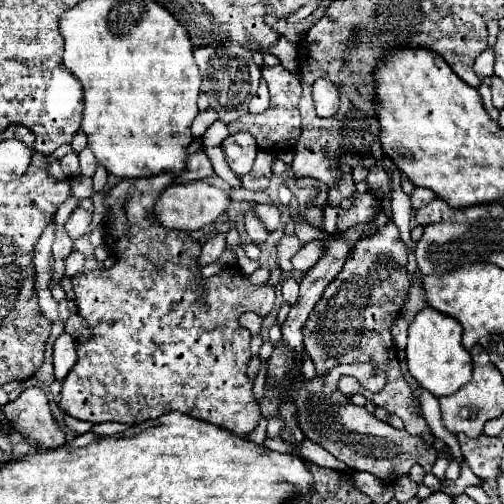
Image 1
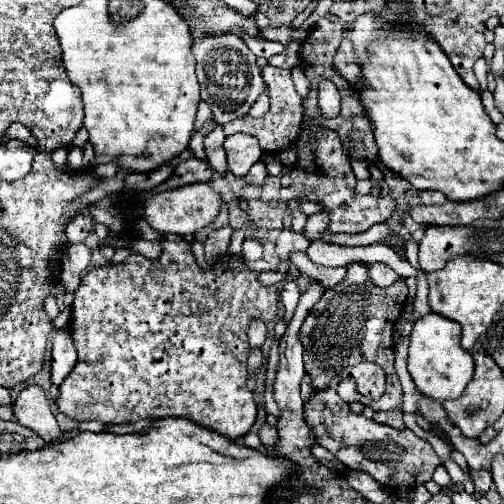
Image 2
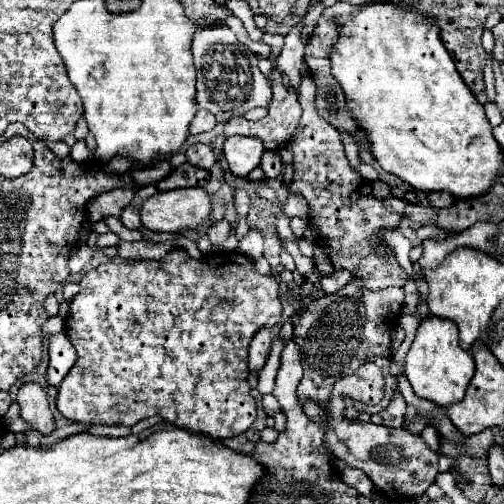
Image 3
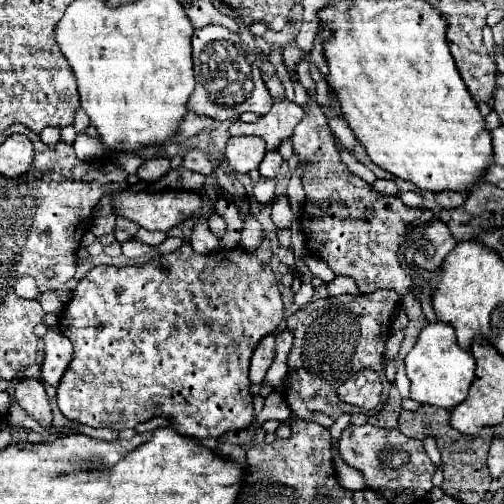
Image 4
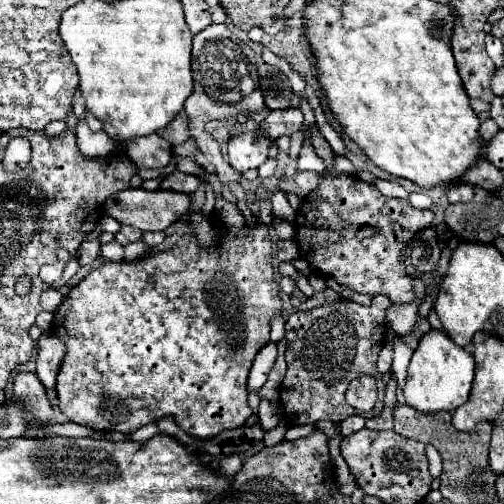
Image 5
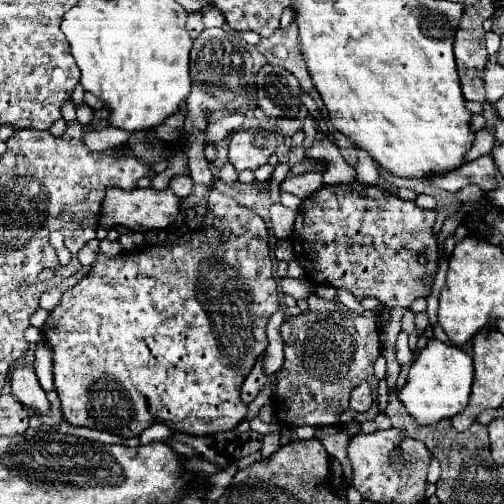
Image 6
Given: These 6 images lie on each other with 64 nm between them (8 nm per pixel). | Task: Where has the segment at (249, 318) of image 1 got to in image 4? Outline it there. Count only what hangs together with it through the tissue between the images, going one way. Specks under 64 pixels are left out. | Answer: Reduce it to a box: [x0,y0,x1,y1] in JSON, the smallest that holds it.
[250,334,276,384]

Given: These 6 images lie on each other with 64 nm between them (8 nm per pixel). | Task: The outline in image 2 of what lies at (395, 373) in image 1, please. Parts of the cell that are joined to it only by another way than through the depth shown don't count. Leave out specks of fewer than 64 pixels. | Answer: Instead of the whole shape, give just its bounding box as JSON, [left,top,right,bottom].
[300,262,408,410]

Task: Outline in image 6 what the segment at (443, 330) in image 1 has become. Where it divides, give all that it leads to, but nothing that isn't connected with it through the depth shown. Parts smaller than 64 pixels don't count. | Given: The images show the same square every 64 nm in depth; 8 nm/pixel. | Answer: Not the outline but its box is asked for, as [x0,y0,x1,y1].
[400,338,474,426]

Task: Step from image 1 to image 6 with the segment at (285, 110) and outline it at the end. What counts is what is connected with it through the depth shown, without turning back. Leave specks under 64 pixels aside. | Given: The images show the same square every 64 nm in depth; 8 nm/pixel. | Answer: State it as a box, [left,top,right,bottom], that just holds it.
[276,120,302,136]

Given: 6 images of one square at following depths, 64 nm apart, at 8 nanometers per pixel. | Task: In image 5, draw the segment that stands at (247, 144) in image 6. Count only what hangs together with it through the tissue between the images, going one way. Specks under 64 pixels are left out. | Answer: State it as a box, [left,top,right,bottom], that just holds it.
[228,132,270,172]

